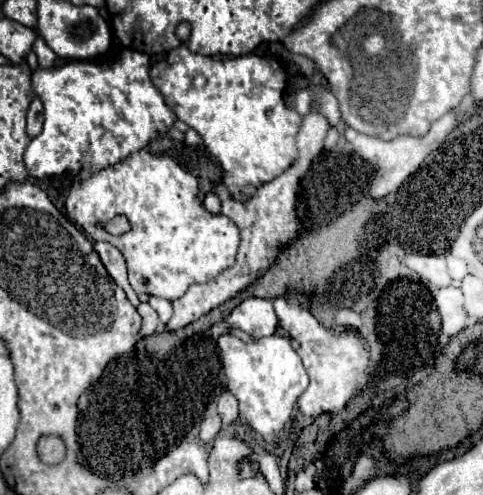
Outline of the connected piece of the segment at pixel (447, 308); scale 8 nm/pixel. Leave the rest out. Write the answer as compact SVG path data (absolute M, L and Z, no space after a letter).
M446 287L436 295L438 313L442 317L442 333L456 335L460 331L460 321L466 321L460 289Z

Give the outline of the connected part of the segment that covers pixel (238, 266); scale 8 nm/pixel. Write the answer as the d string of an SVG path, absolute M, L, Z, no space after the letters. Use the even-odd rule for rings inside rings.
M312 111L310 115L304 117L300 133L298 133L298 159L292 163L292 167L286 173L282 173L280 177L262 185L248 203L238 203L228 197L222 197L220 215L226 215L228 219L232 219L236 223L236 227L240 227L240 247L238 247L236 263L228 271L222 271L216 279L210 279L208 283L194 283L180 299L172 301L174 313L172 313L170 321L166 323L166 331L182 329L188 323L198 321L210 309L236 297L248 285L256 283L272 265L276 265L276 259L282 249L292 245L292 241L302 231L302 223L296 213L296 191L298 191L300 179L310 169L314 157L318 157L318 153L322 151L328 127L330 125L328 125L326 117L320 115L318 111Z

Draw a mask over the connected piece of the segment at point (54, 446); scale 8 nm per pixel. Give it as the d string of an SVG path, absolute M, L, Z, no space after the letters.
M42 437L38 443L38 453L44 463L60 463L66 455L66 449L60 437Z

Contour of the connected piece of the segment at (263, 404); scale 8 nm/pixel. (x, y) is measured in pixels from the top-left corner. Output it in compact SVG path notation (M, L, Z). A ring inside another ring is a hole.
M222 335L218 347L222 351L228 389L240 403L240 417L246 419L268 445L274 445L294 417L296 399L310 383L302 359L294 347L290 347L290 341L286 337L280 337L278 341L278 335L262 337L252 343L244 343L234 335Z

